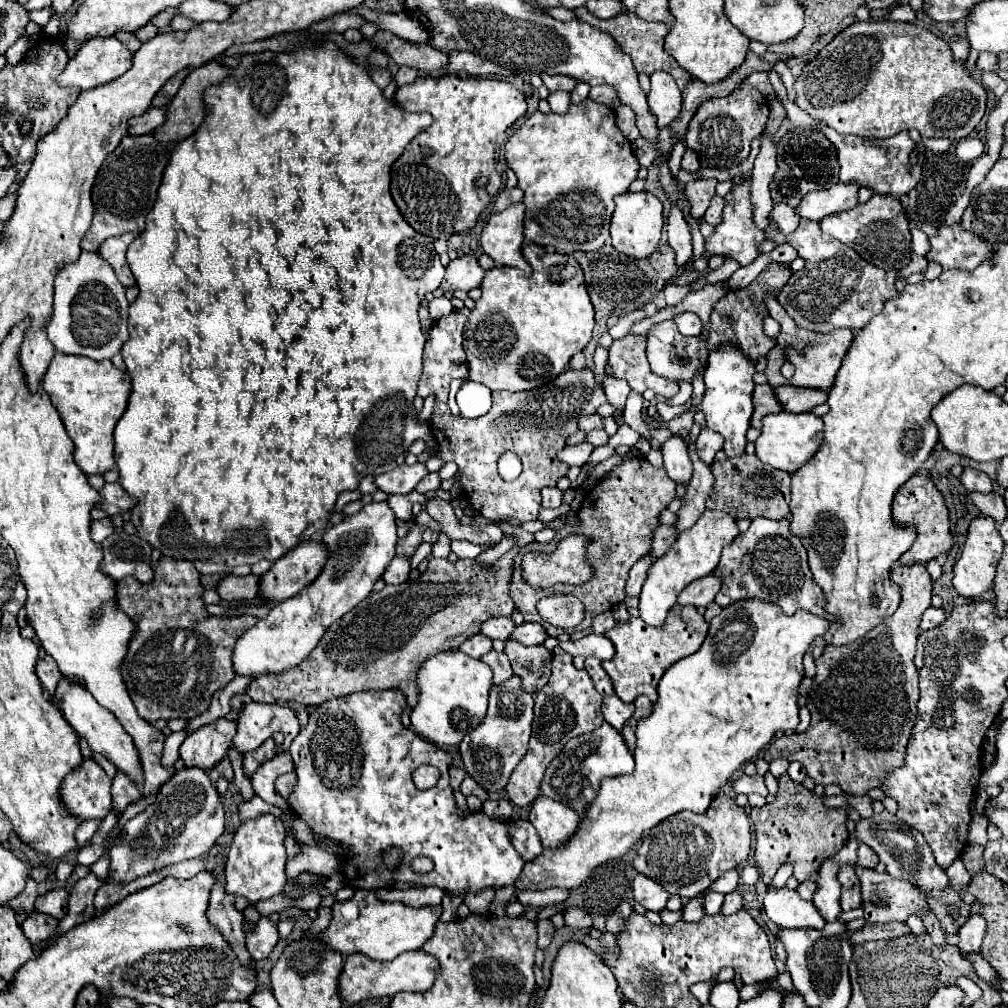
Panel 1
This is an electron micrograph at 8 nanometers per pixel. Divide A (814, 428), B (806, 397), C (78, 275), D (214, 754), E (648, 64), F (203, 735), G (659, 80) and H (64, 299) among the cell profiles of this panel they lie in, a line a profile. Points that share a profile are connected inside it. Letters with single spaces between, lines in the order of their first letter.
A
B
C H
D F
E
G

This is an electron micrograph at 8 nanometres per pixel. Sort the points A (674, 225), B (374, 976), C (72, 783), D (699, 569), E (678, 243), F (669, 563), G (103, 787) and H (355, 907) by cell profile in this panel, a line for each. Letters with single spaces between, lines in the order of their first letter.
A E
B
C G
D F
H

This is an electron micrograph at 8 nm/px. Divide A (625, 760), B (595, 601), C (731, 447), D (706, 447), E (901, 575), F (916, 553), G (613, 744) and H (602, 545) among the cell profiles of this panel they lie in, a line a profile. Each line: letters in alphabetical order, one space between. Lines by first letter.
A G
B H
C
D
E
F

